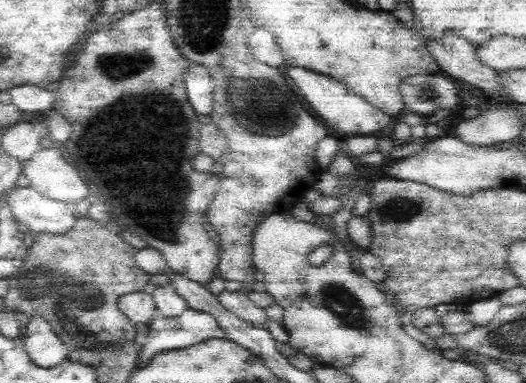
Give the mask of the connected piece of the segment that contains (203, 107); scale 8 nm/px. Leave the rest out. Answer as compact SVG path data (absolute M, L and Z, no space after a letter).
M192 64L185 74L185 91L196 114L210 114L213 109L212 77L205 66Z

